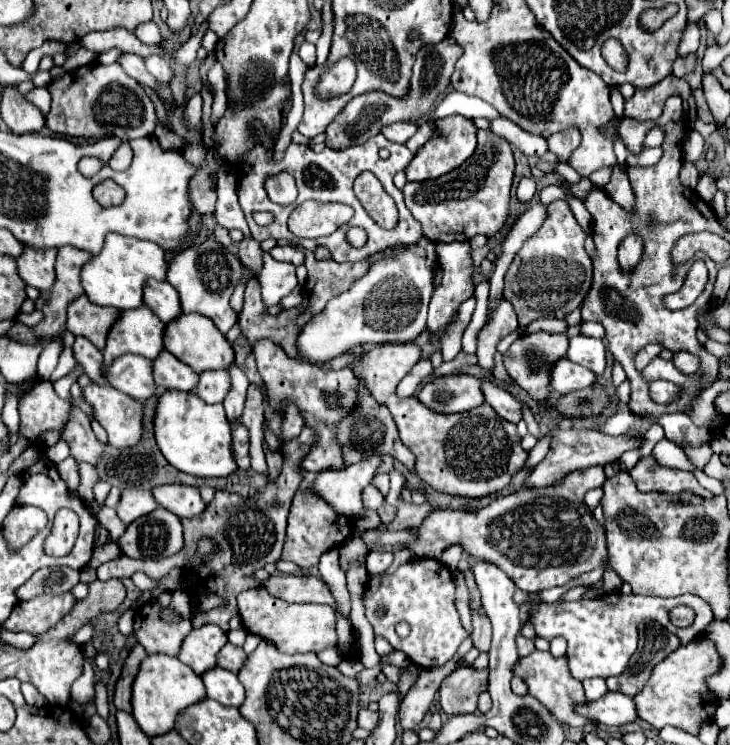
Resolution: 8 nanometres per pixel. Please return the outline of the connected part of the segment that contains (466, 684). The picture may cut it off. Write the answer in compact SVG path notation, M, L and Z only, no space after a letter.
M470 667L454 669L440 685L440 705L448 715L474 713L478 709L478 695L488 685L488 669L476 671Z

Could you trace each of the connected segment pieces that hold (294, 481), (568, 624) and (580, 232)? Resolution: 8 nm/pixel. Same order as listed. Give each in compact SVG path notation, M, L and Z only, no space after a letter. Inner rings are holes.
M304 427L300 437L288 441L282 447L282 457L284 457L282 471L274 483L268 483L264 493L256 493L256 497L246 499L236 493L216 491L216 497L212 499L212 503L208 503L208 509L204 511L202 517L182 519L184 549L178 555L154 559L154 561L152 559L138 561L138 559L120 557L120 559L100 565L96 569L98 579L106 581L106 579L114 579L114 577L132 577L132 573L136 573L136 571L146 573L150 579L160 579L160 577L166 577L174 567L185 571L188 569L191 578L187 578L187 572L185 572L185 582L189 585L187 587L192 589L194 597L214 593L214 595L220 595L229 600L226 605L221 607L213 608L208 612L196 613L196 617L192 621L193 628L214 623L224 633L228 633L230 619L238 614L237 596L240 591L260 587L260 581L252 577L254 571L262 569L266 563L280 561L280 553L282 553L284 537L286 537L286 517L288 517L288 511L292 505L292 497L298 491L298 487L302 483L302 475L304 475L300 459L304 459L308 455L308 449L314 445L314 441L316 441L314 429ZM202 537L208 537L218 545L218 549L214 553L205 557L196 555L198 541Z
M606 593L598 599L590 599L590 601L572 601L572 603L534 603L534 629L538 637L544 639L552 639L556 635L566 637L568 641L568 667L570 673L584 681L584 679L592 679L592 677L614 677L624 673L624 669L628 667L628 661L632 657L632 653L636 651L638 645L638 629L636 625L644 619L656 619L660 621L662 626L672 633L676 633L676 637L680 639L680 645L688 645L690 641L698 639L704 635L704 629L708 627L708 623L714 619L714 613L710 609L710 605L696 597L696 595L680 595L680 597L672 597L672 599L662 599L662 597L642 597L642 595L622 595L622 593ZM676 605L688 605L696 611L696 619L692 627L686 629L678 629L670 623L670 609Z
M552 201L548 217L516 253L504 277L504 299L516 309L520 329L542 317L564 319L580 307L592 285L592 261L584 251L586 231L578 225L566 201Z

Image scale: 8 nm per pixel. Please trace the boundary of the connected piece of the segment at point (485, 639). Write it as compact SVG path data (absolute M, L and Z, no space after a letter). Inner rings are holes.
M472 613L472 625L474 625L474 647L478 647L480 651L488 651L490 641L492 641L492 625L488 621L486 613Z

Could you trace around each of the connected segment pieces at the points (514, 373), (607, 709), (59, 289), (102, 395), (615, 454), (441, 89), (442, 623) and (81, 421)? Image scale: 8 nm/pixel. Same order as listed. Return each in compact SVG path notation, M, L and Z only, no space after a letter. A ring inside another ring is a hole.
M530 333L524 335L520 339L516 339L510 349L504 353L504 365L508 375L538 403L546 405L546 401L550 399L550 389L548 389L548 369L552 369L552 365L556 365L556 361L560 357L566 357L568 351L568 335L564 333Z
M612 691L604 699L592 701L586 705L578 705L576 709L580 715L594 719L596 723L610 725L610 727L630 725L638 719L634 699L630 699L624 693L612 693Z
M60 247L58 249L58 259L56 259L56 283L54 283L50 293L40 293L40 297L36 301L36 309L40 309L44 313L42 323L38 323L36 327L26 327L22 323L16 323L10 329L10 337L14 337L20 343L36 343L36 341L52 339L52 337L60 335L64 331L66 307L76 297L84 295L84 289L80 285L80 271L82 271L82 265L86 265L90 259L92 259L92 253L88 253L88 251L82 251L82 249L76 249L76 247Z
M90 383L84 387L84 397L94 405L96 421L108 433L108 445L130 449L140 443L144 405L110 385Z
M550 427L550 435L556 435L555 439L550 441L550 451L544 457L544 461L526 477L524 487L528 489L536 489L536 487L544 487L544 485L552 485L556 483L562 475L572 473L576 469L582 467L592 467L592 465L606 465L606 463L614 463L620 459L620 455L628 449L638 449L638 445L642 443L642 439L630 439L626 435L618 435L618 437L610 437L610 435L602 435L597 430L560 430L556 427Z
M446 37L440 43L430 43L430 45L424 43L418 49L416 59L414 59L414 75L412 75L410 93L402 99L384 95L382 91L372 91L372 93L354 97L344 107L344 111L328 125L326 147L346 149L350 145L360 145L366 139L378 135L384 125L390 125L396 121L410 121L412 117L428 113L436 105L436 101L446 93L446 89L450 87L450 75L454 73L454 65L456 65L460 53L464 53L464 49L460 49L460 45L456 45L456 41L452 37Z
M414 559L398 567L392 575L370 575L364 593L364 607L374 633L388 639L394 649L404 651L418 667L444 665L466 639L466 631L460 625L460 617L454 607L454 583L440 561ZM378 609L384 609L382 617L378 617ZM402 619L412 627L412 633L406 639L400 639L394 631L396 623Z
M74 405L74 409L72 409L72 415L70 415L70 421L66 423L62 439L70 445L72 457L76 461L98 465L98 461L104 453L104 445L96 439L94 431L90 427L90 419L78 409L78 405Z

